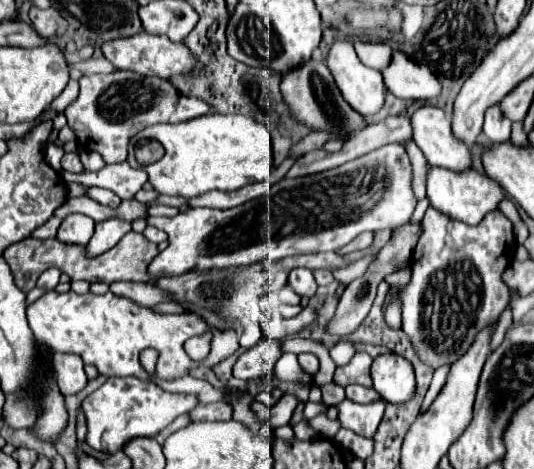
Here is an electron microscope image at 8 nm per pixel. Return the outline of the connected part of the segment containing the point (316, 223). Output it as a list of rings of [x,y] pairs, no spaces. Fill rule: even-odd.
[[[386,144],[366,156],[360,156],[356,160],[350,160],[334,170],[326,170],[326,172],[318,172],[318,174],[310,174],[310,176],[302,176],[302,178],[284,178],[280,180],[278,184],[272,186],[272,190],[266,194],[266,196],[260,196],[256,200],[248,200],[240,206],[234,206],[234,208],[228,208],[228,210],[216,210],[216,208],[190,208],[188,212],[180,212],[178,216],[174,218],[152,218],[148,216],[148,225],[152,225],[160,230],[163,230],[168,234],[168,248],[164,248],[162,252],[158,252],[158,256],[148,264],[148,274],[152,278],[162,278],[162,276],[180,276],[180,274],[186,274],[186,272],[200,272],[200,270],[212,270],[212,268],[230,268],[230,266],[248,266],[248,264],[256,264],[260,260],[282,260],[282,258],[288,258],[288,256],[300,256],[300,254],[312,254],[312,252],[334,252],[334,250],[340,250],[342,246],[346,246],[348,242],[352,242],[356,236],[360,236],[362,232],[366,230],[384,230],[384,228],[396,228],[404,222],[408,222],[408,218],[412,216],[414,212],[414,206],[416,206],[416,198],[414,198],[414,192],[412,192],[412,168],[410,168],[410,160],[408,160],[408,154],[406,150],[400,146],[400,144]]]

